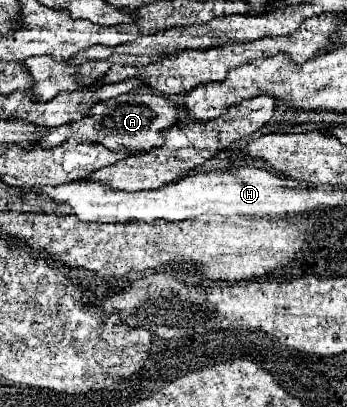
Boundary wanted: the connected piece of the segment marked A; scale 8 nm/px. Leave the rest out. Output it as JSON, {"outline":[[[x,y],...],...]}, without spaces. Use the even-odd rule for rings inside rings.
{"outline":[[[132,91],[120,97],[114,97],[112,101],[96,103],[90,109],[88,117],[74,121],[72,125],[60,125],[56,129],[44,129],[44,127],[36,127],[36,129],[44,133],[44,141],[40,141],[40,147],[56,147],[68,141],[70,137],[82,137],[92,143],[100,143],[112,151],[128,149],[128,153],[136,153],[136,151],[150,151],[154,147],[160,147],[162,145],[160,131],[178,123],[178,119],[180,119],[178,107],[168,97],[156,95],[156,93]]]}

